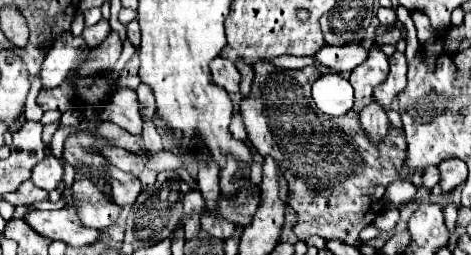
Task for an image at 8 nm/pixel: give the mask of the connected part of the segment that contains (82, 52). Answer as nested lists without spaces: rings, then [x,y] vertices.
[[[63,33],[55,41],[55,49],[49,51],[41,65],[41,89],[51,91],[59,87],[69,69],[79,67],[89,55],[89,47],[81,37],[71,37],[71,33]]]

